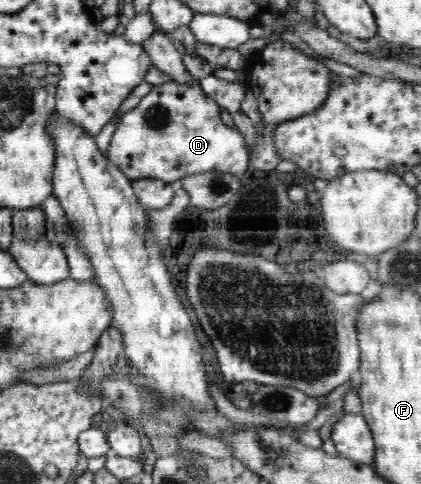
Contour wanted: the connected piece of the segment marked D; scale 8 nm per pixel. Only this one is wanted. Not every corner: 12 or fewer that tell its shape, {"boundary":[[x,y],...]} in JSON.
{"boundary":[[200,81],[152,86],[107,158],[130,182],[250,166]]}

